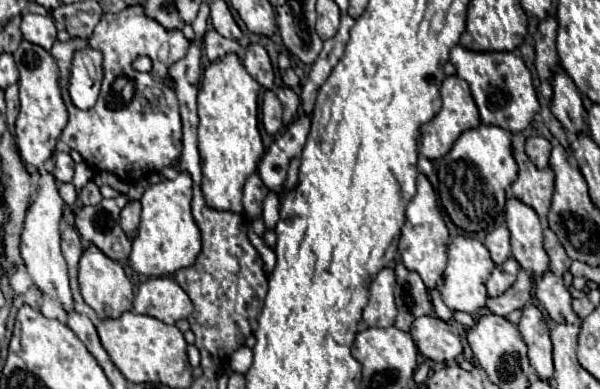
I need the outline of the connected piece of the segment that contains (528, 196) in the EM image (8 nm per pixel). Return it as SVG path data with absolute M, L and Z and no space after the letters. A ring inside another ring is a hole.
M522 152L514 156L520 170L516 182L512 184L512 194L514 198L532 206L540 214L540 220L544 220L554 192L554 170L550 166L546 170L538 170Z

